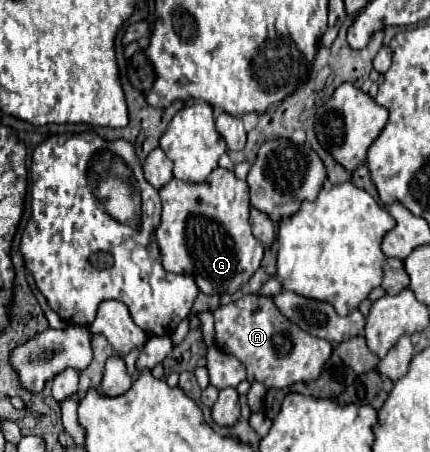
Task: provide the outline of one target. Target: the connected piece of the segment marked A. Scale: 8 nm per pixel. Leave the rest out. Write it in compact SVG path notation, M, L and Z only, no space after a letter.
M250 294L226 306L218 306L214 310L214 322L216 346L226 354L234 354L246 366L248 382L258 380L268 388L286 388L300 380L314 380L332 352L332 344L328 340L296 328L296 324L276 310L268 296Z

